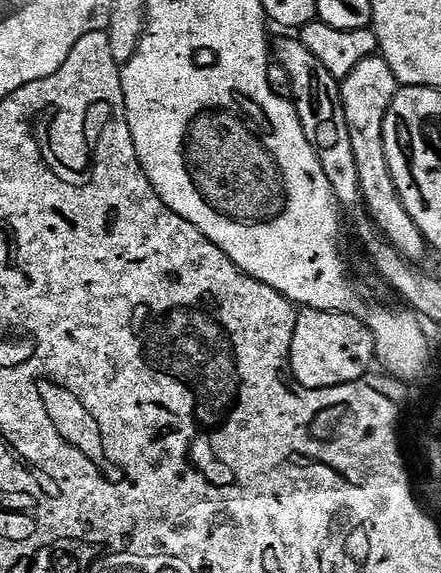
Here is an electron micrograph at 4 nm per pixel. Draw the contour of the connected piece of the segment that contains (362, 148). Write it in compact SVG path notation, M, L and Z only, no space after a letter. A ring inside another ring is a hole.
M382 55L366 57L348 77L342 78L343 110L349 123L349 135L353 139L353 155L357 159L357 171L361 175L361 191L377 227L387 236L389 243L401 251L401 255L412 263L422 262L425 242L423 233L413 223L413 219L405 211L403 201L399 198L397 187L393 183L393 175L387 166L383 128L385 115L393 103L401 86L393 75L389 63L385 63Z

